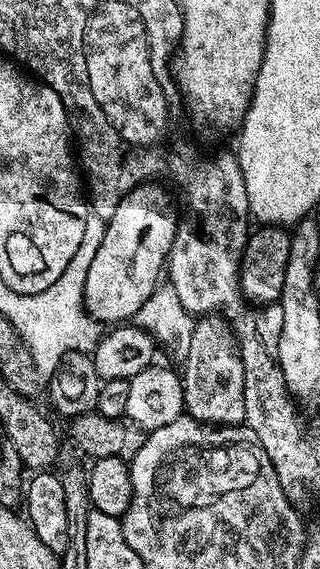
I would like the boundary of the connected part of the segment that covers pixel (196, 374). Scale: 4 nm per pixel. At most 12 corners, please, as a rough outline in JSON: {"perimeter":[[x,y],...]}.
{"perimeter":[[205,315],[183,350],[185,408],[206,425],[245,420],[232,325]]}

